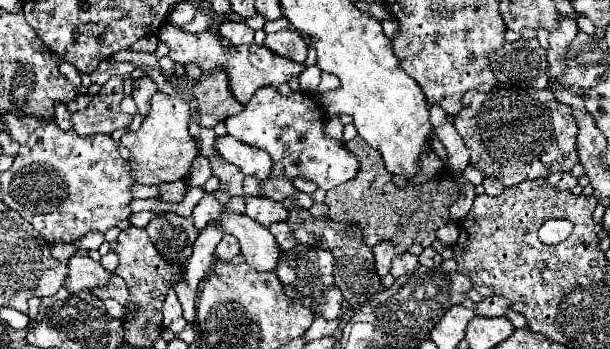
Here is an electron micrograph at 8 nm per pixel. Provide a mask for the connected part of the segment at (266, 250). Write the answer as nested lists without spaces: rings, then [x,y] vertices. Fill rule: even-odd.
[[[223,209],[219,217],[209,221],[209,225],[219,225],[225,233],[237,237],[241,245],[241,253],[245,255],[247,263],[257,271],[275,271],[277,261],[281,259],[281,249],[277,247],[273,235],[267,231],[267,227],[261,227],[253,219],[249,219],[245,213],[233,213],[229,209]]]

